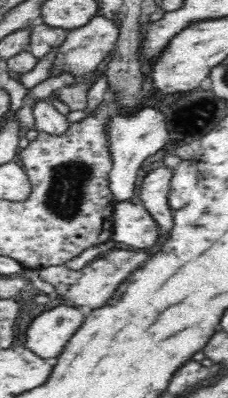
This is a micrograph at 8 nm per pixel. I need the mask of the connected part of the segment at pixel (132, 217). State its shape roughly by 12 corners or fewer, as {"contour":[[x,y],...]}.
{"contour":[[116,202],[114,241],[146,250],[158,224],[144,206]]}

